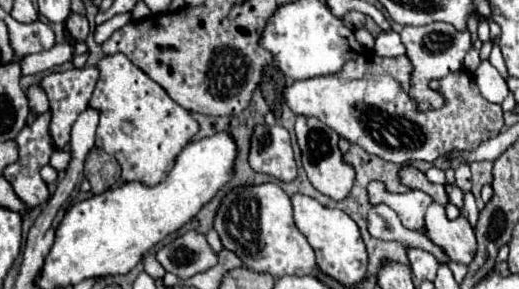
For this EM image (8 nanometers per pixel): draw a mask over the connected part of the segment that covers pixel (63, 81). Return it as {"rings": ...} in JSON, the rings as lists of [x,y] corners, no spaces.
{"rings":[[[97,67],[71,69],[71,71],[65,71],[65,73],[51,73],[51,75],[43,77],[41,87],[43,87],[43,91],[49,97],[49,105],[51,105],[51,113],[53,113],[53,119],[51,119],[51,137],[55,141],[55,147],[63,149],[69,143],[71,127],[73,127],[75,119],[79,117],[79,113],[83,113],[87,109],[97,79],[99,79],[99,69]]]}

